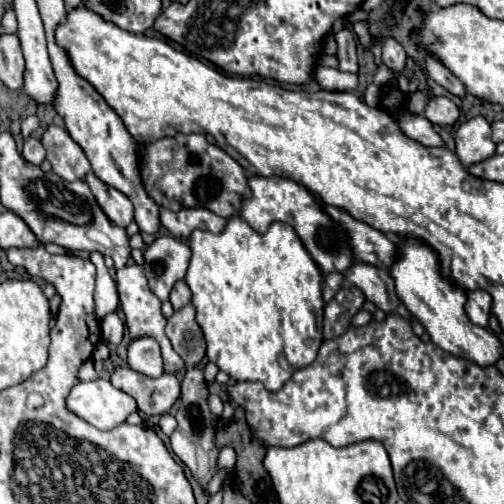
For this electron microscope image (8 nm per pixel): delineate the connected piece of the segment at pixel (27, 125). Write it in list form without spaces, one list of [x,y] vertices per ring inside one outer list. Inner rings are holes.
[[[36,115],[29,116],[21,123],[21,135],[26,140],[39,126],[38,117]]]

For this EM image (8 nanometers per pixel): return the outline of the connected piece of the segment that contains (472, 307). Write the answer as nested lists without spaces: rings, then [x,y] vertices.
[[[485,290],[467,292],[465,312],[467,312],[467,316],[473,324],[479,324],[479,326],[487,328],[489,326],[489,316],[491,316],[491,306],[493,306],[493,300]]]

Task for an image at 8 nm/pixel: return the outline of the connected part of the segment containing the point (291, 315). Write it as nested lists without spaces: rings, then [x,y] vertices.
[[[233,216],[227,220],[227,226],[223,228],[223,232],[219,234],[211,234],[211,232],[205,232],[205,230],[193,230],[191,236],[189,236],[189,248],[191,248],[191,260],[189,260],[189,268],[187,268],[187,274],[185,274],[185,282],[187,286],[191,288],[193,292],[193,300],[191,304],[195,306],[197,310],[197,324],[201,326],[203,330],[203,336],[205,336],[205,342],[207,342],[207,358],[209,362],[217,364],[219,370],[227,372],[233,380],[237,382],[243,382],[243,380],[257,380],[257,382],[263,382],[269,390],[279,390],[291,376],[295,370],[311,364],[317,356],[317,348],[321,346],[323,342],[323,336],[321,336],[321,326],[323,326],[323,296],[321,296],[321,284],[323,284],[323,276],[321,276],[321,270],[317,268],[317,264],[313,262],[313,258],[309,256],[309,252],[305,250],[305,246],[301,244],[299,236],[295,234],[295,230],[289,226],[289,224],[283,224],[283,222],[273,222],[269,226],[269,230],[265,234],[257,234],[241,216]]]

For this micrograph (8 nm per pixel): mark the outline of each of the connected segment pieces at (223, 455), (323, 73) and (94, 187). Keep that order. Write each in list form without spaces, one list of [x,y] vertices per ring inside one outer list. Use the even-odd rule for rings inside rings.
[[[225,446],[219,451],[217,470],[223,469],[229,473],[236,464],[236,453],[231,446]]]
[[[317,66],[315,68],[315,80],[325,88],[325,90],[353,90],[357,86],[357,74],[341,72],[337,68],[327,68],[327,66]]]
[[[89,172],[85,176],[85,182],[89,184],[97,204],[107,214],[111,224],[125,228],[129,222],[133,222],[133,204],[125,194],[121,194],[119,190],[115,190],[111,186],[107,186],[105,182],[101,182],[93,172]]]

